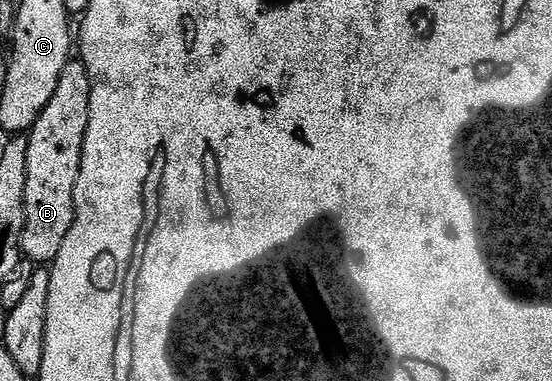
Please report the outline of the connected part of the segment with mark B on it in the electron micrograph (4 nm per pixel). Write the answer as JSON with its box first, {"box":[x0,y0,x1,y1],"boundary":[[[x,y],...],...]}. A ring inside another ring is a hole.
{"box":[21,60,91,263],"boundary":[[[82,60],[67,62],[61,79],[57,79],[57,91],[49,99],[45,111],[29,131],[29,179],[25,187],[25,227],[21,253],[32,263],[50,263],[55,260],[69,227],[75,218],[75,188],[81,171],[81,155],[85,143],[85,131],[89,127],[89,99],[91,84],[89,71]]]}

